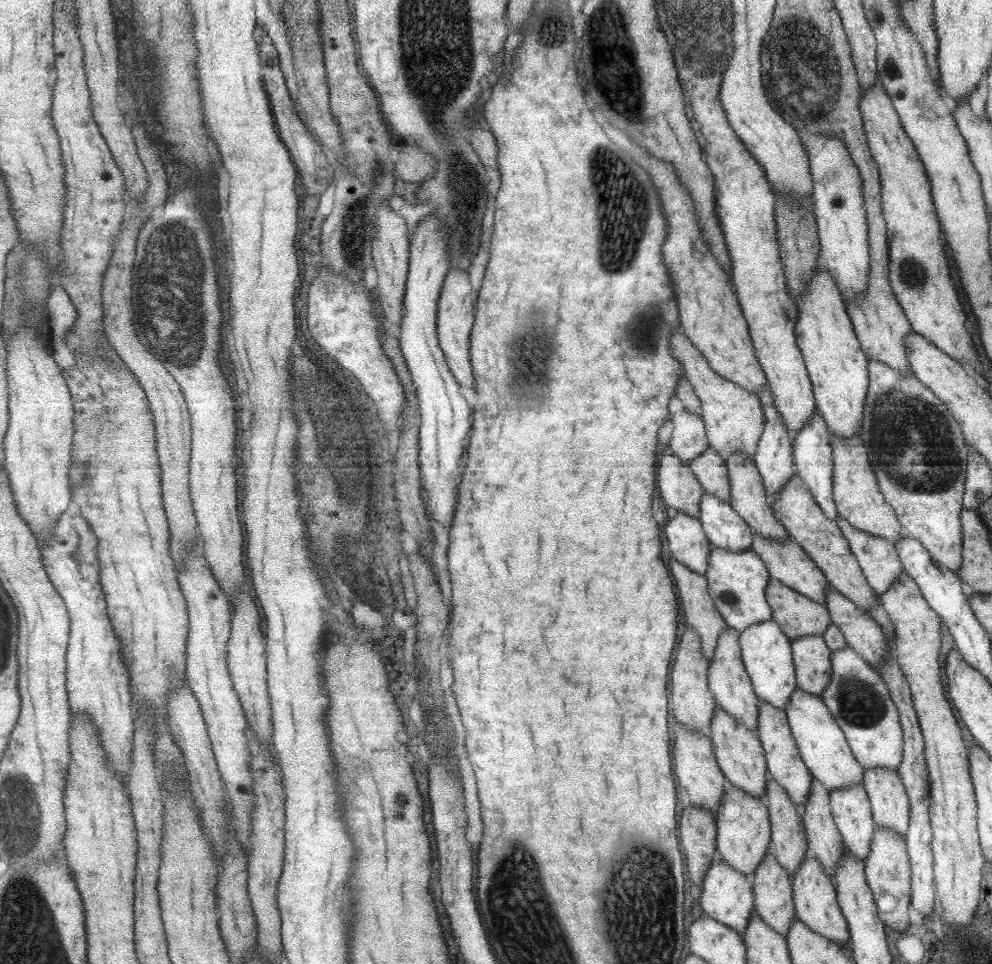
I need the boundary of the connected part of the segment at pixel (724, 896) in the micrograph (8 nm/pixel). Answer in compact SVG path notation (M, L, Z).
M717 857L704 876L700 904L707 916L720 921L720 924L724 924L724 926L732 928L732 930L736 930L736 932L743 935L744 928L748 926L748 920L750 920L752 912L755 912L754 891L750 877L738 872L736 868L732 868L730 864L726 864L724 860Z

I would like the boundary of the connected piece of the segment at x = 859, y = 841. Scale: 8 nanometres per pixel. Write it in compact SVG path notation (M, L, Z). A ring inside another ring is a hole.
M862 784L829 793L834 822L848 852L865 862L877 826L871 804Z

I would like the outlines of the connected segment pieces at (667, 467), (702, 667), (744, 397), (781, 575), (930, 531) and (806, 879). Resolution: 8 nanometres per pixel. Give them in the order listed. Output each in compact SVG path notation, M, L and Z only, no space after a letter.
M669 449L659 453L657 488L667 507L699 519L700 500L705 490L690 465L680 460Z
M687 627L682 638L680 638L680 644L678 644L678 652L676 652L676 660L674 660L674 666L672 666L672 712L676 720L688 728L688 730L698 730L702 732L704 736L710 737L712 731L710 730L710 722L712 722L712 716L716 707L718 706L715 698L710 692L708 682L708 668L710 661L703 656L701 652L701 640L700 636Z
M674 330L674 334L670 334L670 351L684 369L684 376L700 399L709 447L718 451L725 461L734 452L742 452L744 456L753 459L764 430L764 409L758 395L716 374L683 330Z
M755 534L751 550L765 562L772 579L778 580L781 584L826 607L824 592L829 586L827 577L799 544L791 540L790 536L786 541L777 542Z
M868 358L869 386L860 436L867 448L880 492L894 509L905 535L918 540L937 563L958 573L962 564L961 513L964 511L968 444L958 421L932 390L914 376L896 372L892 366Z
M807 855L804 862L800 864L800 868L796 868L796 874L791 877L791 882L797 918L802 920L808 928L812 928L816 934L829 938L840 947L850 944L849 926L838 904L833 877L828 872L824 872L818 860L814 856Z

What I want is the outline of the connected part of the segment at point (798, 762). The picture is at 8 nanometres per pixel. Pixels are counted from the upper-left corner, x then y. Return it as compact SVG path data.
M762 701L760 712L758 712L756 732L762 743L767 767L770 770L770 774L772 774L772 778L792 798L792 802L802 809L811 793L813 774L808 770L806 763L802 760L799 748L787 721L786 711L780 710L780 708L774 708L774 705Z

